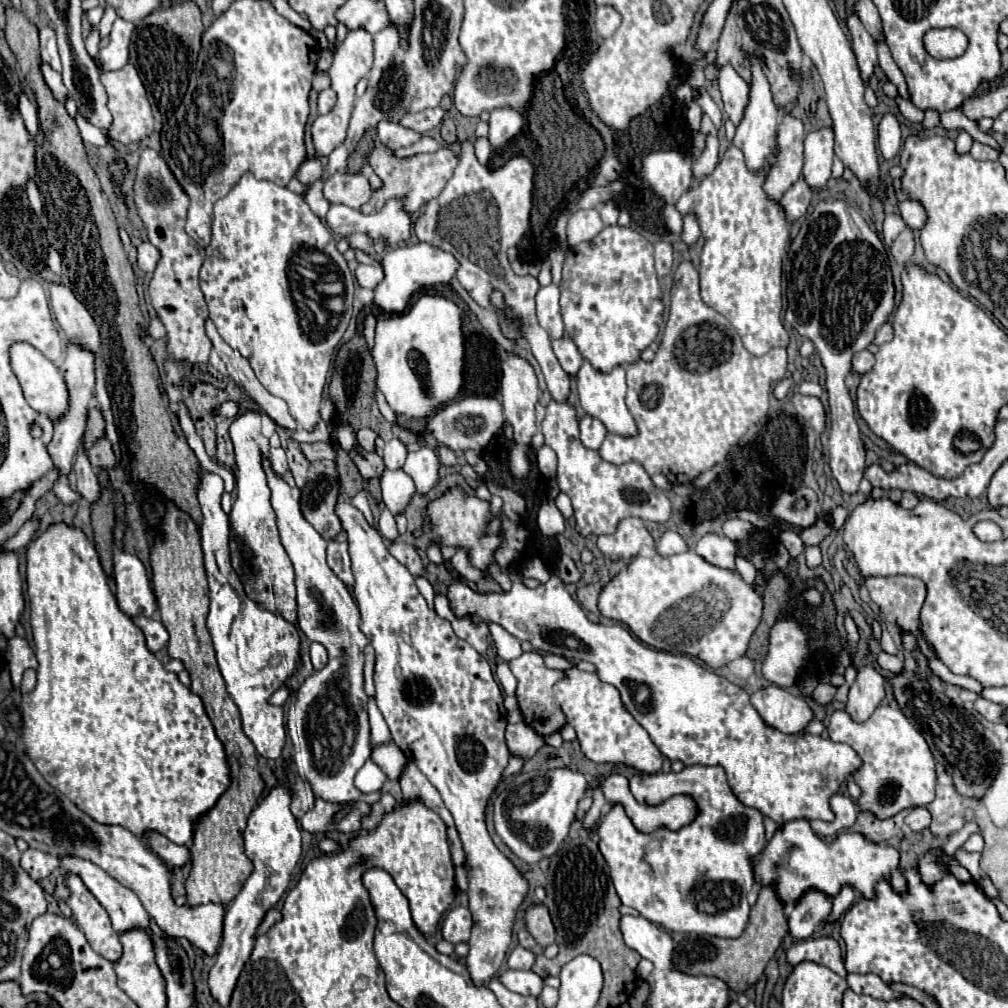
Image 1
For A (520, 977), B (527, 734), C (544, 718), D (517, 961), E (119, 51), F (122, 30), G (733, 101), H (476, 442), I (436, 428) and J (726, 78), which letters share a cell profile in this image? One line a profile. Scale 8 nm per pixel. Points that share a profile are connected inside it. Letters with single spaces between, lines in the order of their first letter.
A
B
C
D
E F
G J
H I

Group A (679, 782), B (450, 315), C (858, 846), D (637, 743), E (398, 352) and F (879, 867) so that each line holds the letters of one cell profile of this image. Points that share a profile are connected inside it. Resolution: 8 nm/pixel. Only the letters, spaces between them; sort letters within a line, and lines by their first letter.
A
B E
C F
D

